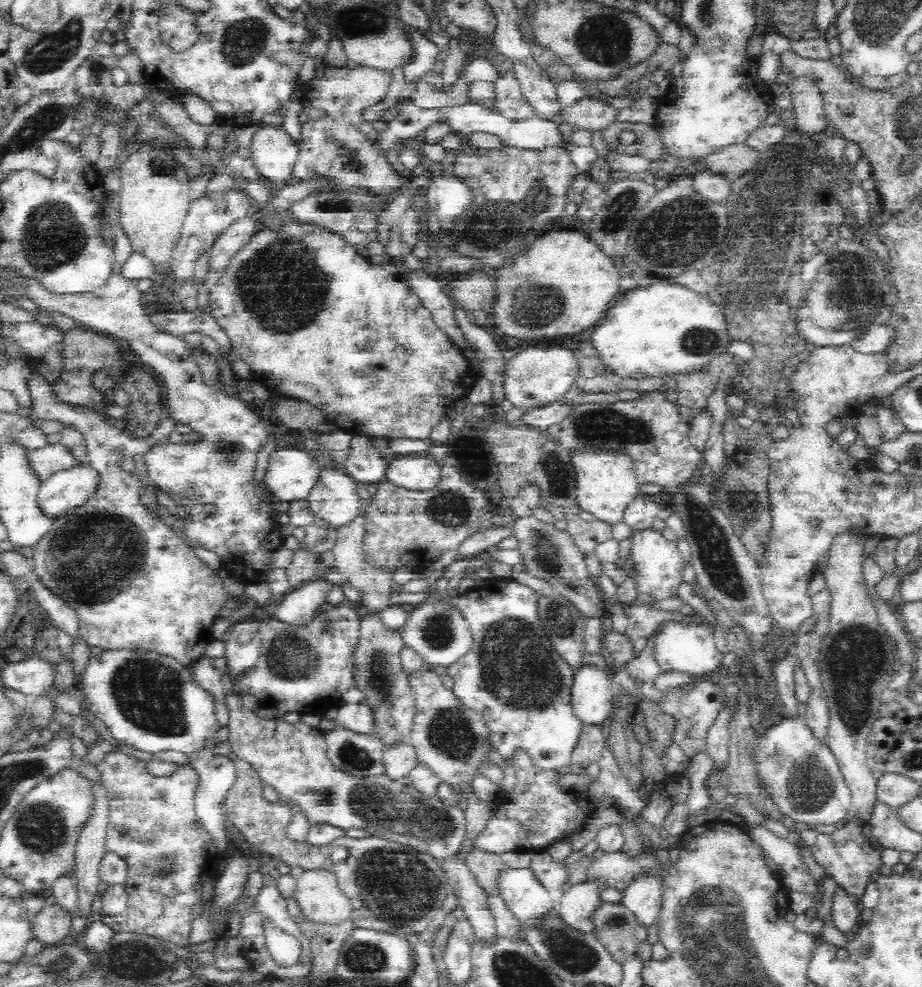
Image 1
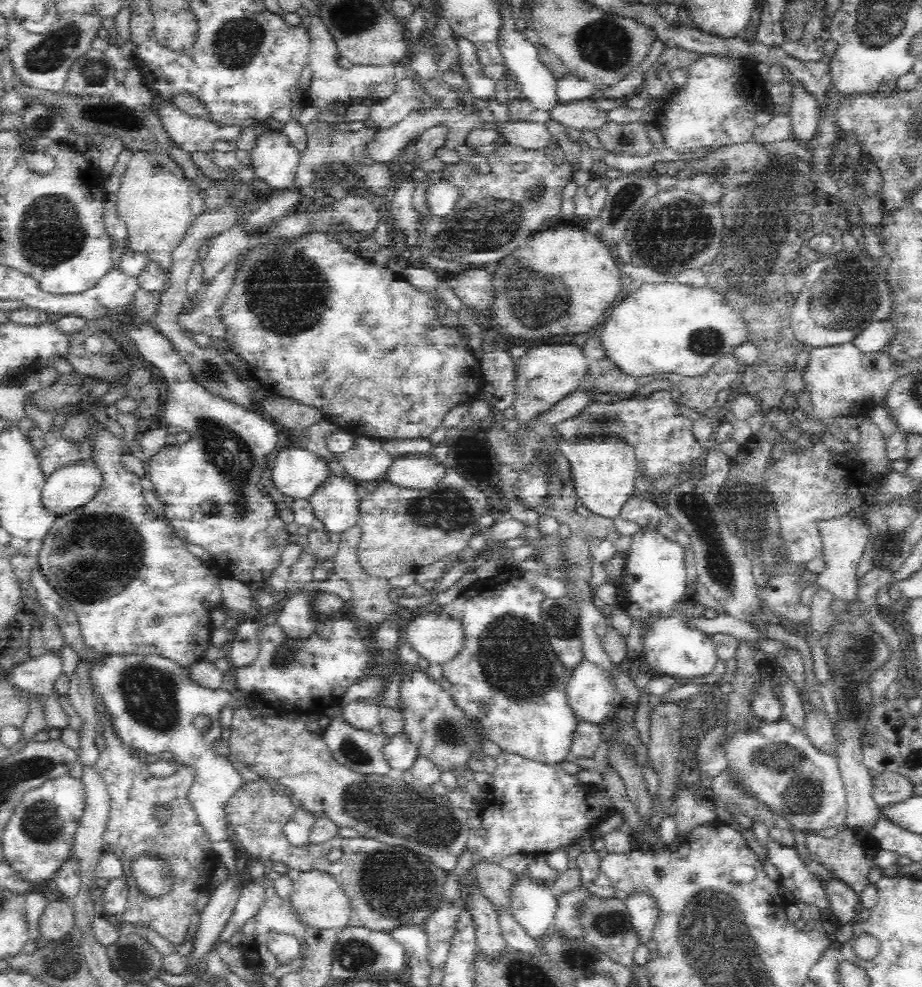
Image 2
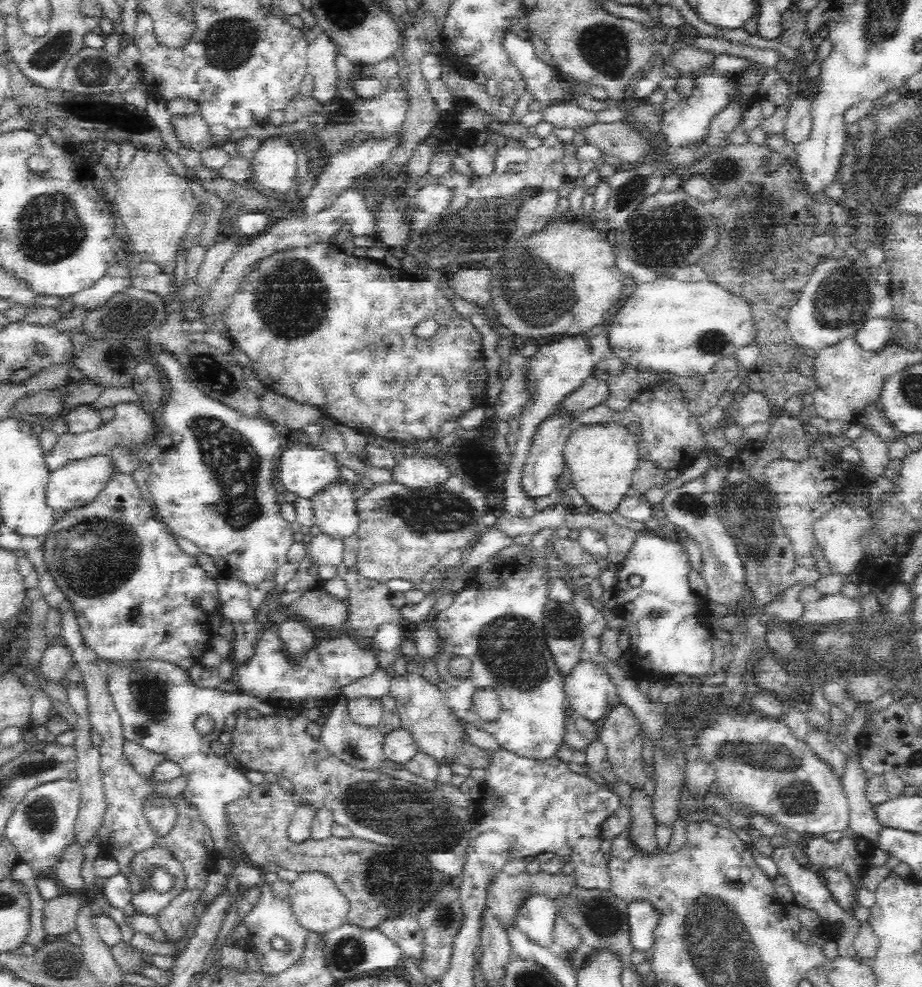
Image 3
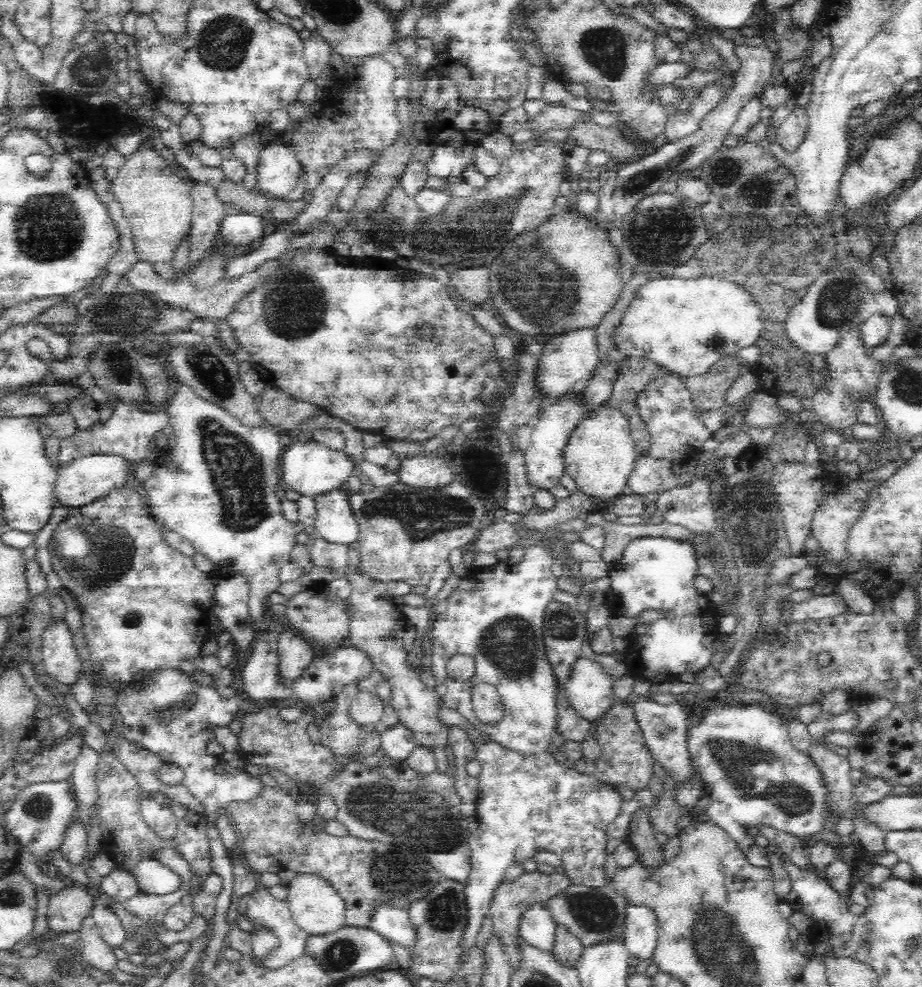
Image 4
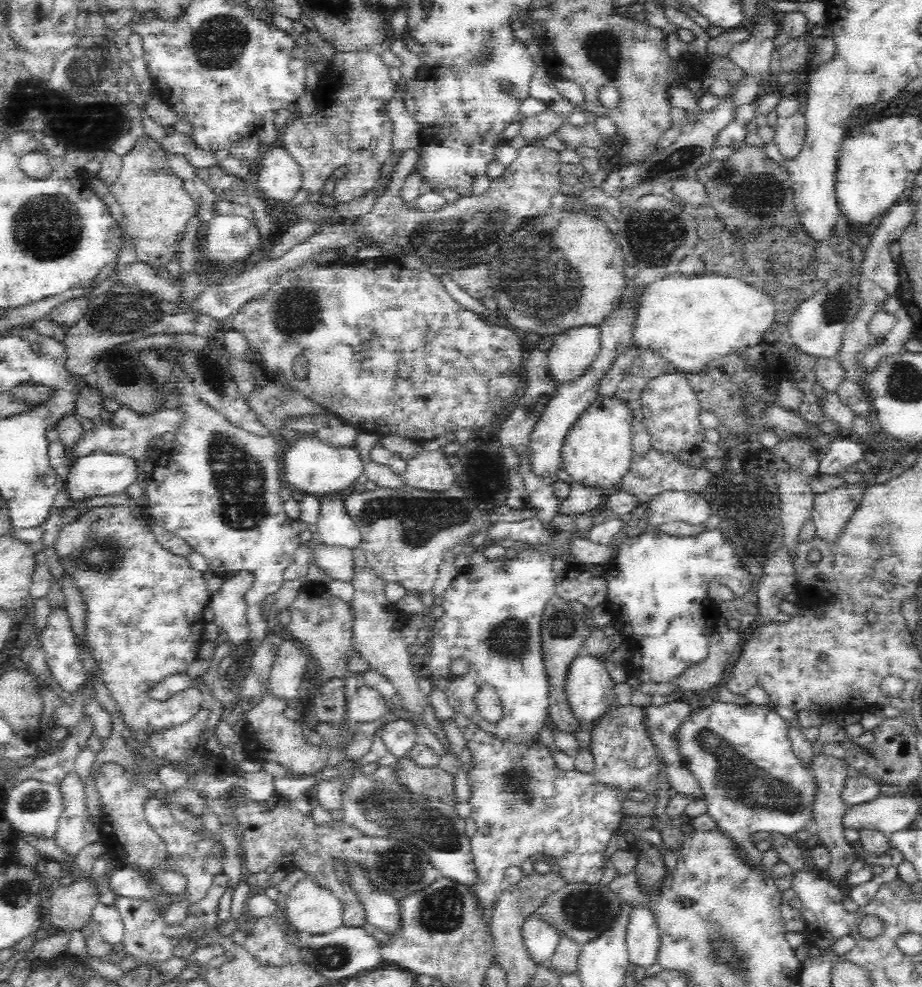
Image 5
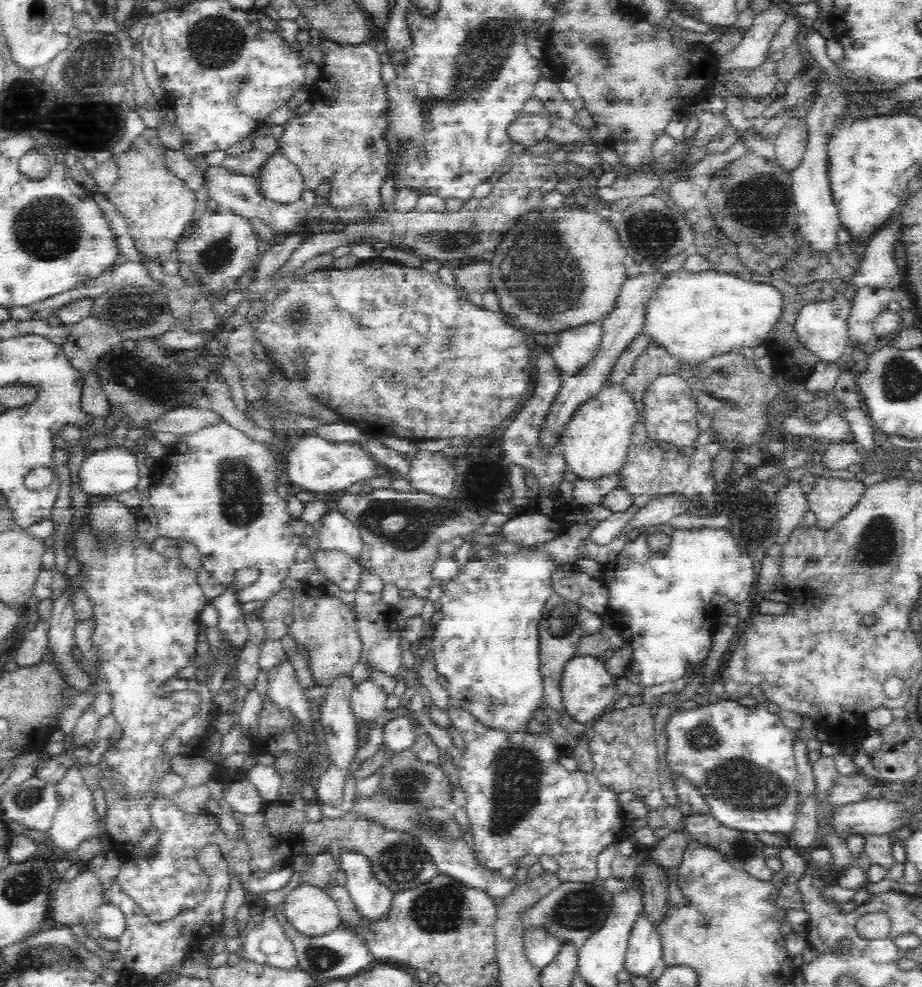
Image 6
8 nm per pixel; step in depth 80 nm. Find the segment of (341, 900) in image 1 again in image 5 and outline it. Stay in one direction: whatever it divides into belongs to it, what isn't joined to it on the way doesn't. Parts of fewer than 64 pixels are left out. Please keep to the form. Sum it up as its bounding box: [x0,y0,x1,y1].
[286,878,343,934]

